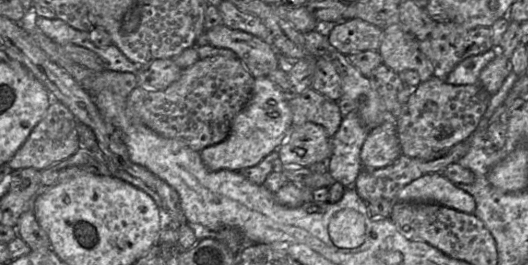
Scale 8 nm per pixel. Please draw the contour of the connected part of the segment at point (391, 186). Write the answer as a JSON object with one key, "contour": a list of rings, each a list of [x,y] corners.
{"contour":[[[401,154],[392,164],[378,169],[363,168],[354,187],[366,202],[379,198],[396,201],[397,193],[404,186],[423,176],[418,158]]]}

